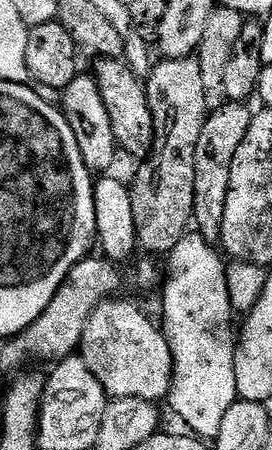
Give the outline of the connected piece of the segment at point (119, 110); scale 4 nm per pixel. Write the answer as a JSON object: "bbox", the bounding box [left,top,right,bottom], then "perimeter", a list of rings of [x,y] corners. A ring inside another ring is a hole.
{"bbox":[93,56,157,160],"perimeter":[[[111,56],[102,57],[93,70],[100,93],[103,94],[104,104],[111,115],[112,132],[118,147],[125,153],[131,154],[138,160],[145,160],[156,147],[155,130],[157,131],[156,117],[152,105],[149,103],[148,89],[140,75],[129,67],[122,59]]]}

